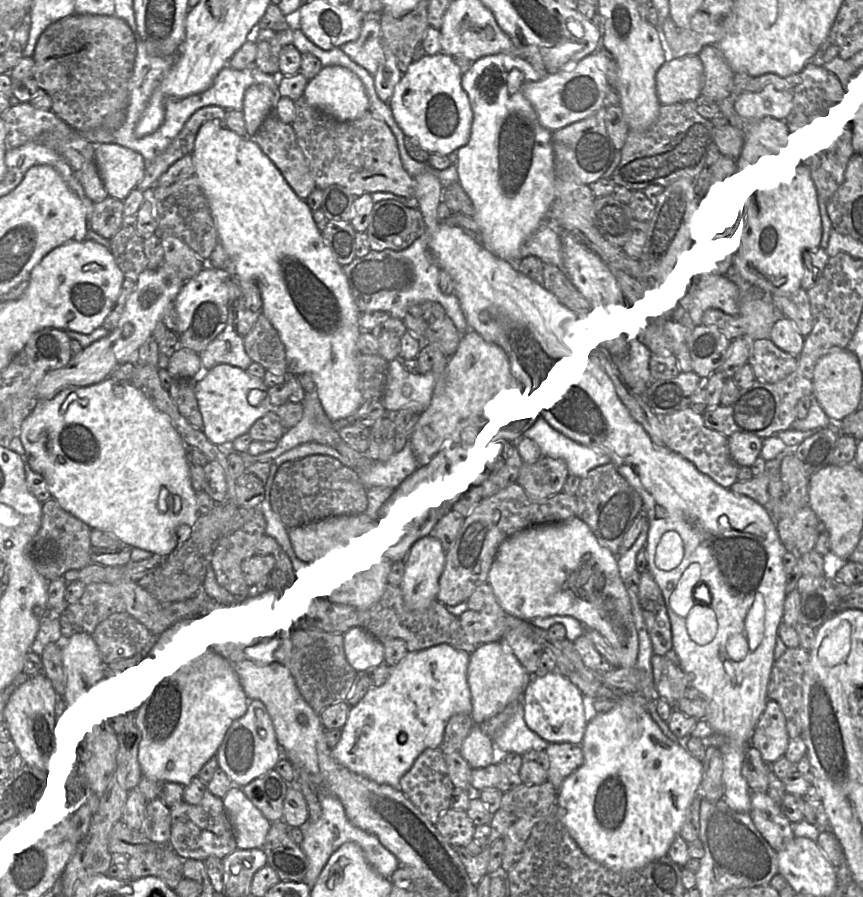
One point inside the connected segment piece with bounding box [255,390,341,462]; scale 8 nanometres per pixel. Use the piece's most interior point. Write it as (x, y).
(315, 426)

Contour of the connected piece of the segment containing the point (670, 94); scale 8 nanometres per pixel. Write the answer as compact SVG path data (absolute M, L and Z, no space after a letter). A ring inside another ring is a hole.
M699 56L667 60L655 75L661 105L696 102L701 96L703 65Z

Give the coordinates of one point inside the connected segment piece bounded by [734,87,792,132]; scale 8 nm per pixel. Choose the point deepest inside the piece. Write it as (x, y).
(768, 103)

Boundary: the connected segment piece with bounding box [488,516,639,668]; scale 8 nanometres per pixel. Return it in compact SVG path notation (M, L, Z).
M577 516L564 521L533 525L507 538L498 549L488 582L500 606L509 615L529 622L537 617L572 616L585 628L596 630L605 637L616 650L620 668L636 667L639 640L630 598L619 575L617 556L601 545L590 527Z

